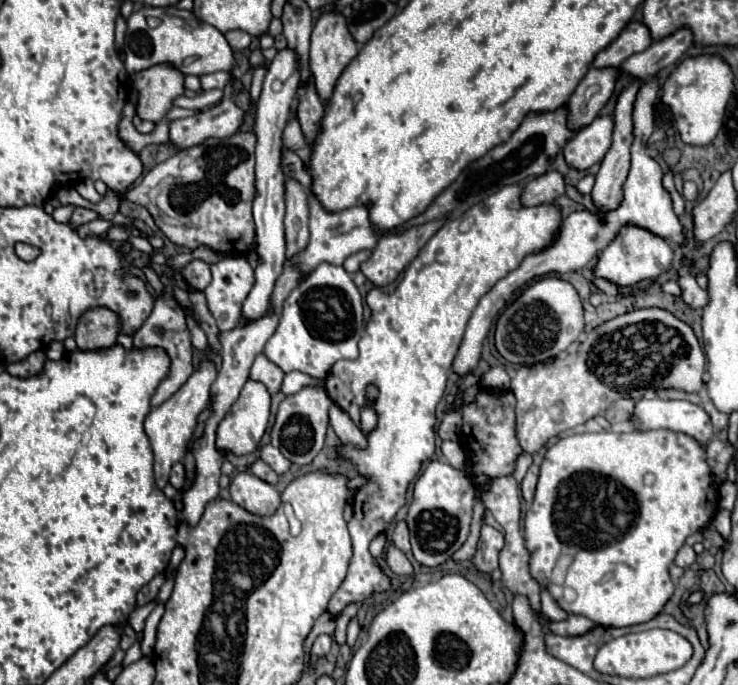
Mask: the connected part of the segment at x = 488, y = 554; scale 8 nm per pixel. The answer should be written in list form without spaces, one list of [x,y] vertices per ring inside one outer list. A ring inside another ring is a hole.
[[[481,525],[477,553],[473,555],[471,563],[475,565],[477,571],[491,573],[491,571],[495,571],[499,567],[497,557],[499,557],[501,549],[503,549],[503,533],[493,529],[491,525]]]

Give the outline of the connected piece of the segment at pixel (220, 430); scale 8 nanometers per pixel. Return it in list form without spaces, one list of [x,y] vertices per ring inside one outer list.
[[[249,379],[245,383],[245,387],[241,389],[239,399],[233,403],[233,407],[229,409],[229,413],[223,417],[223,421],[217,427],[217,443],[219,447],[223,447],[229,453],[235,455],[247,455],[251,451],[257,449],[267,423],[269,423],[269,409],[271,409],[271,395],[267,391],[267,387],[259,381]]]

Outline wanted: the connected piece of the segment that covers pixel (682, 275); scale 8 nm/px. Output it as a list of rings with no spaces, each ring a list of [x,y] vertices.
[[[685,261],[683,263],[683,267],[679,269],[679,285],[681,285],[681,289],[683,289],[683,301],[691,307],[691,309],[703,309],[707,303],[709,303],[709,295],[707,295],[707,291],[703,291],[699,285],[697,285],[697,281],[695,281],[695,277],[691,277],[691,273],[689,273],[689,261]]]

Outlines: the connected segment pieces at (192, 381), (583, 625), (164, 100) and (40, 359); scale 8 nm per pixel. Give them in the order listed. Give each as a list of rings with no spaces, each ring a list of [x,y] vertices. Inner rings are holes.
[[[201,359],[199,367],[191,373],[187,383],[171,399],[167,399],[163,405],[151,409],[151,413],[147,415],[145,433],[151,441],[151,449],[155,455],[153,469],[155,469],[155,483],[159,489],[163,489],[169,483],[169,471],[171,471],[173,463],[177,463],[185,457],[187,445],[197,427],[197,419],[199,419],[201,411],[209,405],[209,389],[211,389],[211,383],[215,381],[215,377],[217,377],[215,363],[211,359]]]
[[[569,615],[567,621],[561,623],[549,623],[551,631],[555,631],[557,635],[583,635],[587,633],[591,627],[595,627],[595,623],[587,617],[581,615]]]
[[[159,63],[133,75],[139,91],[137,113],[145,121],[159,121],[173,107],[173,99],[183,95],[183,73],[171,63]]]
[[[39,349],[35,353],[31,353],[27,359],[23,361],[17,361],[17,363],[7,363],[5,365],[5,371],[15,375],[15,377],[31,377],[31,375],[37,375],[39,371],[43,371],[43,363],[45,363],[45,351]]]

